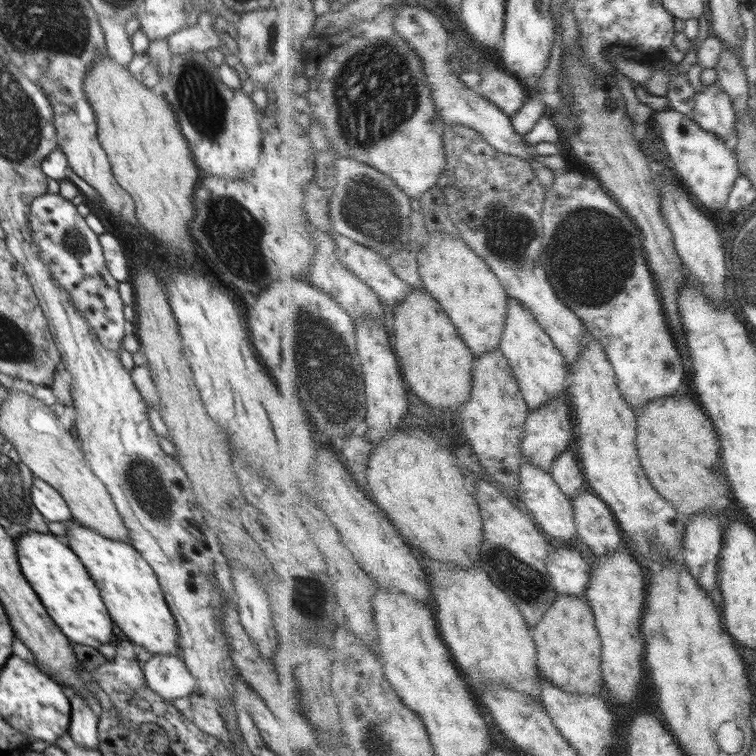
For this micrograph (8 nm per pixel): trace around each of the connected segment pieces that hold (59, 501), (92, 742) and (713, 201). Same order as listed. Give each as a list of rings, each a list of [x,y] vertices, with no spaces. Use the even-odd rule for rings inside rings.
[[[33,477],[30,495],[33,505],[42,513],[46,521],[64,522],[73,519],[63,496],[44,480]]]
[[[62,683],[60,686],[64,689],[64,694],[70,702],[71,716],[68,734],[80,746],[80,749],[85,750],[85,753],[98,753],[100,744],[98,741],[99,718],[94,715],[95,710],[74,689],[70,689]]]
[[[674,108],[655,113],[653,116],[657,121],[657,126],[663,133],[662,140],[665,141],[669,157],[675,164],[676,172],[684,186],[706,206],[710,208],[724,208],[726,210],[726,200],[728,194],[732,194],[735,186],[734,180],[738,176],[738,165],[736,155],[726,148],[726,141],[715,132],[707,131],[693,117]]]

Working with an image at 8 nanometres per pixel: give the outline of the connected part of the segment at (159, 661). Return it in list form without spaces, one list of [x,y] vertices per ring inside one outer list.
[[[156,654],[141,667],[146,685],[166,701],[188,697],[196,689],[196,679],[180,656]]]

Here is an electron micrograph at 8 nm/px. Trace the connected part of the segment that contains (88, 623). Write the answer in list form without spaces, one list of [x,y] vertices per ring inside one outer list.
[[[21,531],[15,538],[22,574],[39,596],[50,618],[72,641],[92,648],[115,642],[111,616],[100,591],[76,553],[51,532]]]

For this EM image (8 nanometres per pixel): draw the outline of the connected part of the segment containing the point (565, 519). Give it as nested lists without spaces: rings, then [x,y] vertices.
[[[527,457],[523,461],[520,498],[530,509],[544,531],[562,540],[574,540],[580,534],[572,499],[562,490],[552,472],[533,464]]]

